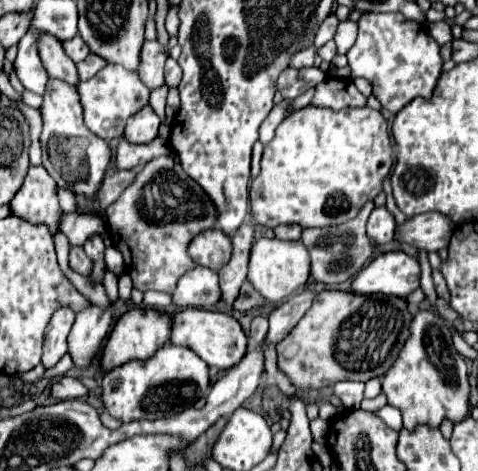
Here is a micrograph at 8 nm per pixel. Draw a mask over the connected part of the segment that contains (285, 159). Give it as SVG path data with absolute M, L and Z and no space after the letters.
M306 105L302 109L292 111L276 129L274 139L264 147L264 155L262 155L262 171L260 175L252 181L250 185L250 209L252 209L252 217L256 223L274 229L282 223L296 223L306 227L332 227L332 225L340 225L346 223L350 219L354 219L358 215L358 211L362 209L362 205L366 201L372 201L380 191L382 191L382 179L390 173L392 169L392 161L394 161L394 143L388 135L388 127L386 127L386 119L382 117L380 111L364 105L364 107L344 107L340 111L334 111L330 107L316 107L316 105Z

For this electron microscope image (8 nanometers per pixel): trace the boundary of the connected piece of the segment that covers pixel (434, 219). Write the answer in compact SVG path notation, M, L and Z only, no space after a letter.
M422 213L420 217L408 219L404 225L396 227L396 239L406 241L416 249L440 251L450 245L456 231L456 223L442 213Z

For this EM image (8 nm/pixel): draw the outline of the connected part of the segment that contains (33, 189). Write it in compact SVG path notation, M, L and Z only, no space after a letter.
M30 167L24 185L10 201L12 215L24 217L26 221L44 223L54 235L58 231L60 205L56 199L56 181L44 167Z

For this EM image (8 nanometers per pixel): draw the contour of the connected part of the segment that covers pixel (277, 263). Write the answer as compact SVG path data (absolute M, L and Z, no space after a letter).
M260 237L258 241L254 241L248 261L248 281L266 301L280 303L282 299L288 299L308 281L308 275L310 275L310 261L308 251L302 247L302 243L268 239L268 237Z

